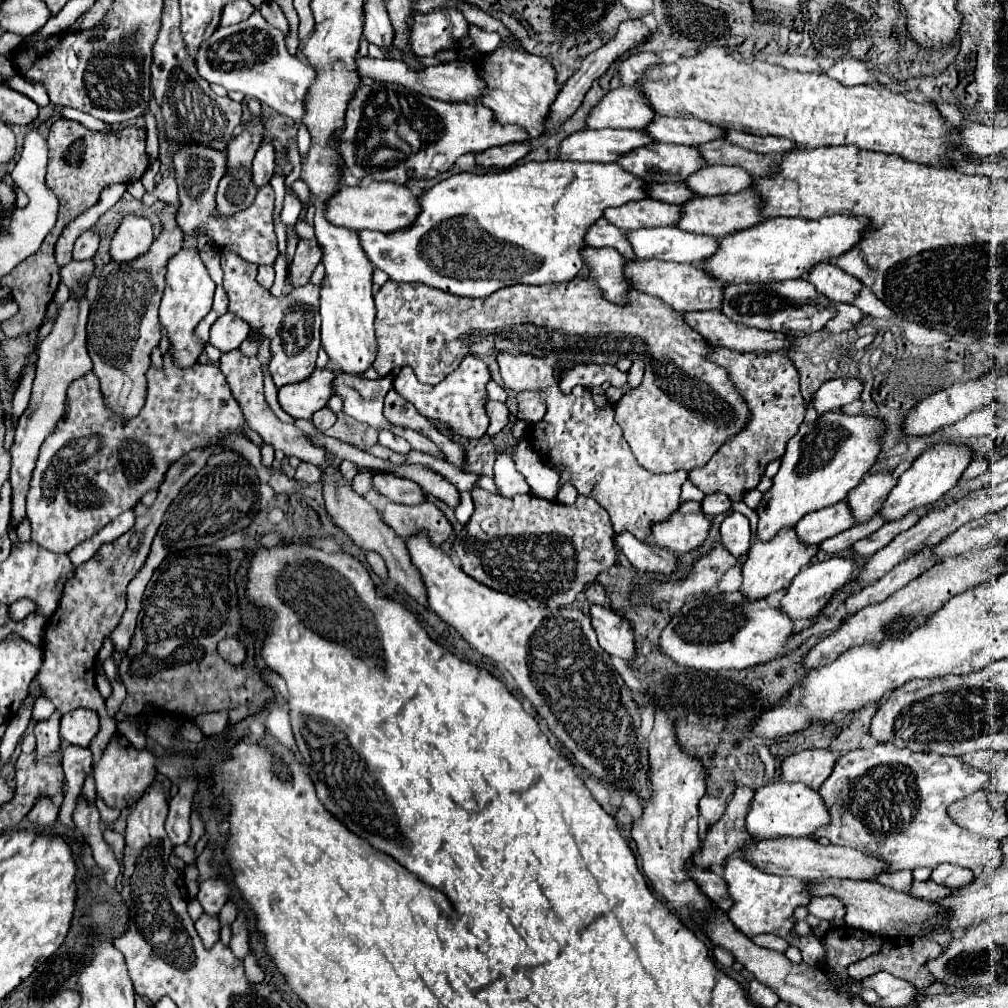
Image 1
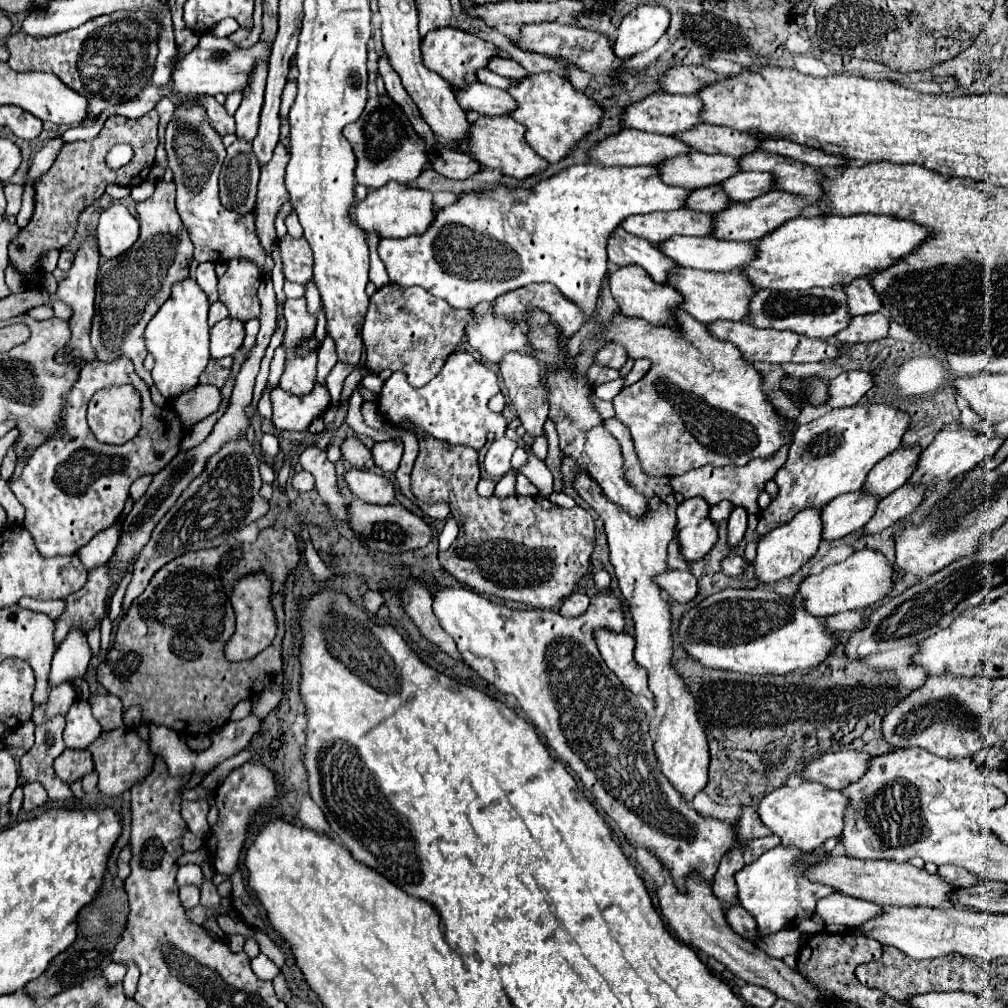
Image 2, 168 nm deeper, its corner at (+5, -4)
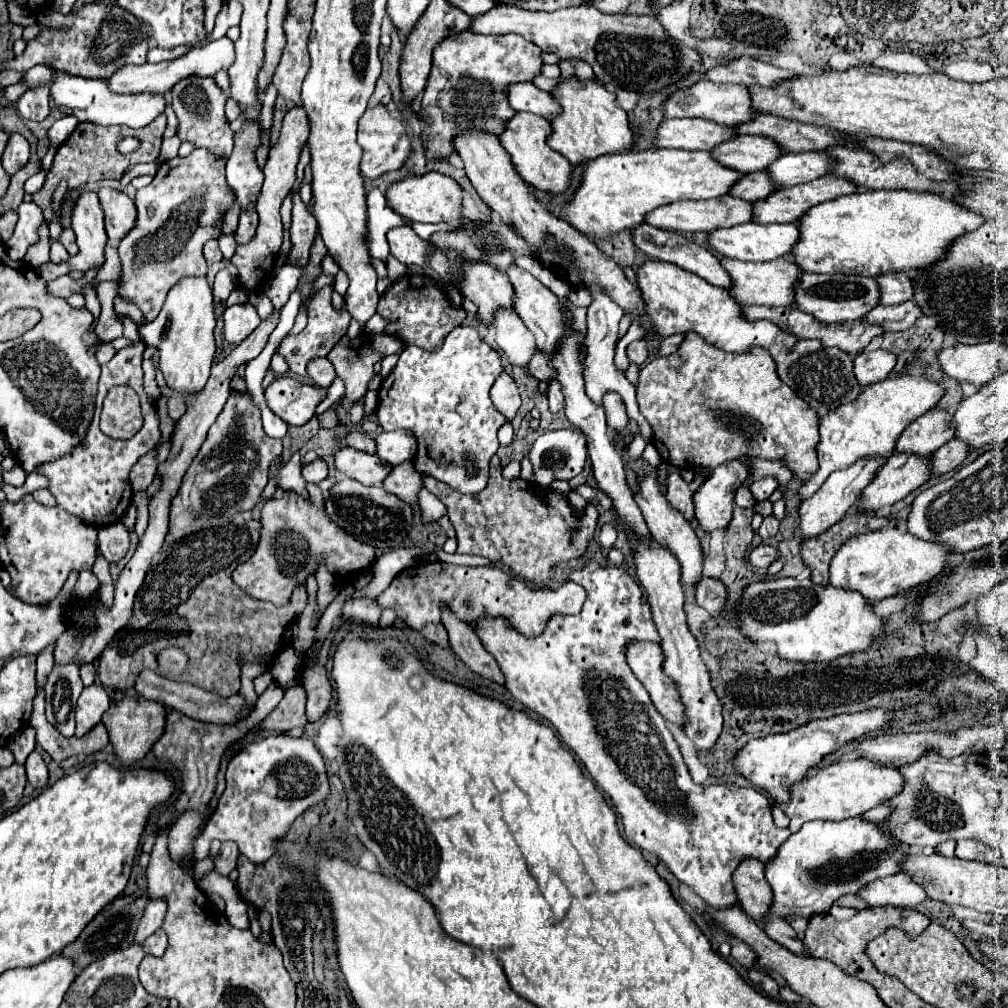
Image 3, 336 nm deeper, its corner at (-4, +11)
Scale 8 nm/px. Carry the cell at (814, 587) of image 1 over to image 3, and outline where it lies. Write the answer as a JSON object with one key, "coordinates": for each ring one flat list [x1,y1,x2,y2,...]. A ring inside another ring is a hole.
{"coordinates":[[888,527,846,541,830,563,830,585,836,589,858,591,868,601,878,601,896,595,902,589,918,587,924,581,930,581,944,569,946,557,948,547,916,539,898,527]]}

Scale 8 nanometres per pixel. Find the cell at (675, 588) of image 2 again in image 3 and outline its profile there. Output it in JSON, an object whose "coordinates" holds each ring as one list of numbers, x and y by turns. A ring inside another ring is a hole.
{"coordinates":[[700,577,694,585,694,597,700,607,704,607,710,615,720,615,722,605,726,601,726,587,720,579]]}

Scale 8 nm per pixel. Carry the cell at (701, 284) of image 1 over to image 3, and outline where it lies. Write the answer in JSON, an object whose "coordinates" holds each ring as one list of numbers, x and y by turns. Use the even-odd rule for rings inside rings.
{"coordinates":[[722,257,720,263,732,279,728,293,734,301,738,301,738,305,766,305,766,307,790,305,790,285,794,285,794,281,798,281,798,273,802,273,792,261,784,257,766,263,746,263,746,261]]}

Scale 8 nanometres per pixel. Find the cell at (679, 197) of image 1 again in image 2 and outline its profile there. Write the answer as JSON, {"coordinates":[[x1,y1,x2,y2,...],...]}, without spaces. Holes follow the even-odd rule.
{"coordinates":[[709,186,709,188,693,190,691,196,687,198,687,208,697,210,697,212,717,214,717,212,725,210,729,204,731,204,729,196,725,196,725,192,721,192,719,186]]}

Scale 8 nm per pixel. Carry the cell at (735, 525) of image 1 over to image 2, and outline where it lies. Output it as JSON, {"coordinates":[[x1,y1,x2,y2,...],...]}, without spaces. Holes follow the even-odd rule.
{"coordinates":[[735,508,729,518,729,544,737,546,747,530,747,512,745,508]]}

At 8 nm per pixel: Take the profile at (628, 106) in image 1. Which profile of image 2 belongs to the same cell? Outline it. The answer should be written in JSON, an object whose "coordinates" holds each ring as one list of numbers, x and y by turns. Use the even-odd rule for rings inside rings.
{"coordinates":[[657,92,637,104,627,106,627,110,623,114,623,128,635,128,635,130,655,132,655,134,679,134,679,132,687,132,689,128,699,126,703,122,701,112,703,112,703,102,699,100,699,96]]}

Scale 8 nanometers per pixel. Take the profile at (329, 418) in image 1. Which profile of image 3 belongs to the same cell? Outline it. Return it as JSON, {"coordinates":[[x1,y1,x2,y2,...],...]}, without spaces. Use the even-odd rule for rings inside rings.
{"coordinates":[[328,409,328,411,324,411,322,415,318,415,318,423,320,423,320,427,326,427,326,429,336,427,336,425,338,425,336,411,334,411,334,409]]}

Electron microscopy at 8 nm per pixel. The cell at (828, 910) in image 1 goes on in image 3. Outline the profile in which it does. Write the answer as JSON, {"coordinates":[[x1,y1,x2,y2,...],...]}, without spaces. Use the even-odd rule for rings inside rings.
{"coordinates":[[902,873,870,881,856,895,862,901,866,901,870,907,876,907,876,905,914,907,926,899,924,889]]}

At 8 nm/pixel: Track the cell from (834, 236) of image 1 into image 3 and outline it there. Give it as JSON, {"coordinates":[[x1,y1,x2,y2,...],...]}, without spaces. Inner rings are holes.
{"coordinates":[[866,191,844,195,820,205,810,207,800,219,800,239,792,247,794,263,808,273,858,273,864,277,878,277,886,271,900,269,924,269,944,255,946,245,962,233,974,231,982,225,982,217,958,207,952,199,936,193,914,193,914,191]]}

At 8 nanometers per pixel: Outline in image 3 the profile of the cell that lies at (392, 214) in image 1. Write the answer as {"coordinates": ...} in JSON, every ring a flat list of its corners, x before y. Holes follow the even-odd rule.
{"coordinates":[[424,173,412,175,400,181,394,181,386,189,386,203,394,209,394,213,420,223,442,223,442,221,456,221,462,215,462,193,460,185,442,173]]}

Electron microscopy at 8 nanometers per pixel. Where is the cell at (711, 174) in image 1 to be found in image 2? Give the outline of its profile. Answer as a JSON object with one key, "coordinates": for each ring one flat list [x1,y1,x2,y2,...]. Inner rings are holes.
{"coordinates":[[739,172,725,180,721,188,733,202,749,202,775,188,773,176,769,172]]}

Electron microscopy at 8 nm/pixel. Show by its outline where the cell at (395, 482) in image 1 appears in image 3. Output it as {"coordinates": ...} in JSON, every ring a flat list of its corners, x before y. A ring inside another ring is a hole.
{"coordinates":[[344,447,336,453,336,469,342,471,346,477,360,481,362,485,370,487,382,487,382,481,390,473,390,465,384,465,384,461,378,455,370,455,364,451,356,451,352,447]]}

